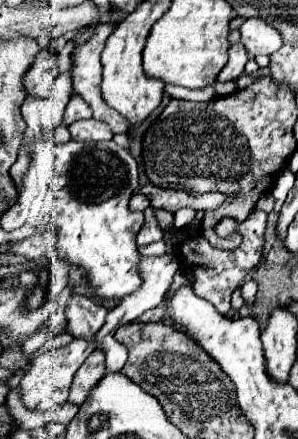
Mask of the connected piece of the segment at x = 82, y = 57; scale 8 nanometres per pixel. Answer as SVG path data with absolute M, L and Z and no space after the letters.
M98 25L94 29L94 35L90 41L86 41L84 45L80 45L76 51L72 51L72 87L74 91L90 105L92 109L92 117L98 121L104 121L112 133L126 133L128 125L126 119L120 117L120 113L114 113L114 109L110 109L104 101L102 101L102 93L98 89L100 81L102 81L102 67L100 67L100 53L104 49L106 39L112 35L116 27L114 25Z

